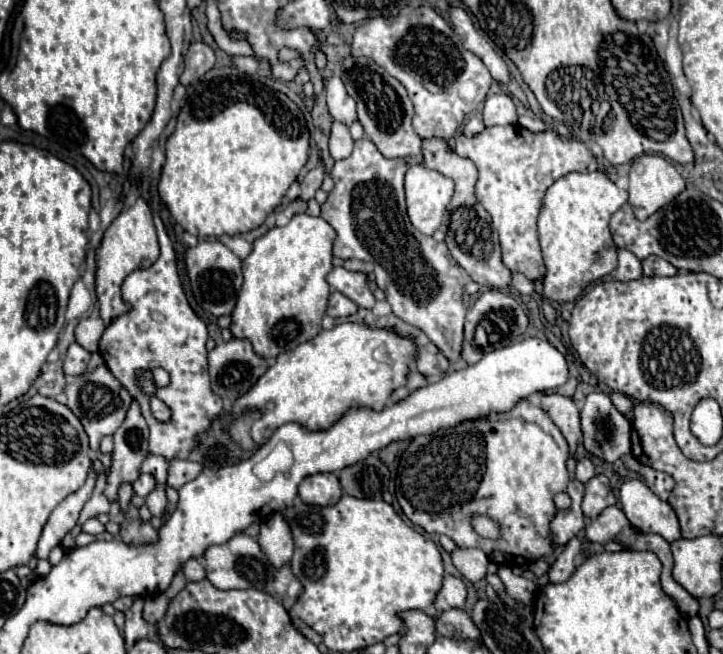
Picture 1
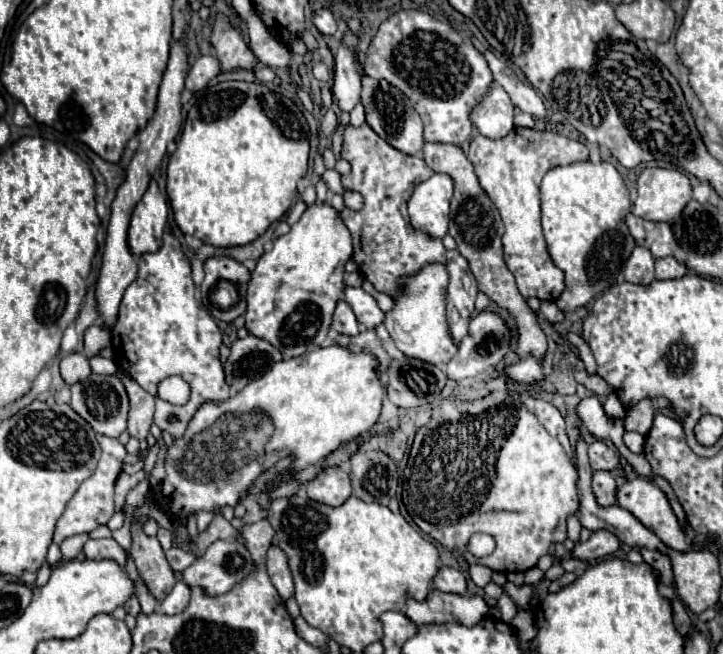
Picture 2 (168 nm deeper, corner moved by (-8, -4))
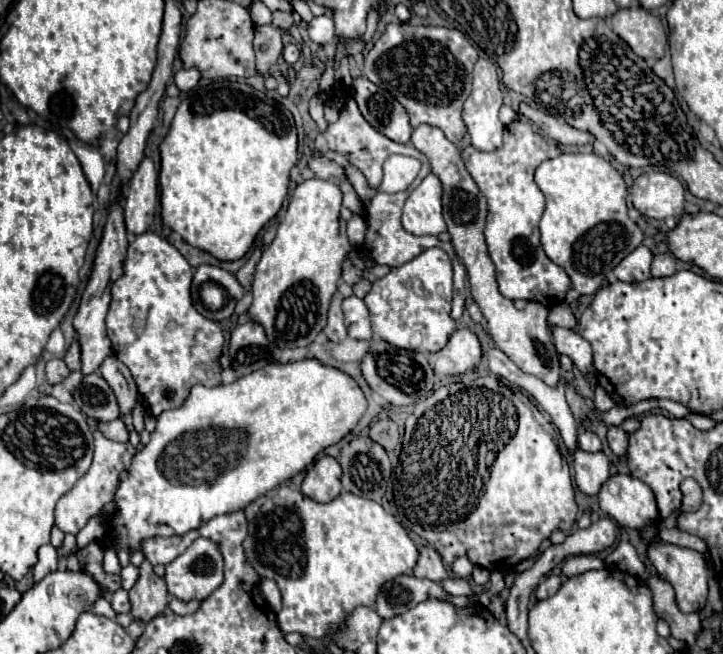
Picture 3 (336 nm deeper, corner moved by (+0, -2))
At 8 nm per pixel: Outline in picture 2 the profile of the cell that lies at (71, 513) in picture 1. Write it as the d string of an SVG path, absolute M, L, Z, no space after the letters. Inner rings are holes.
M98 435L98 443L102 447L102 457L98 461L98 467L96 467L94 475L90 475L80 485L76 495L68 501L64 515L58 519L56 531L54 531L54 543L56 545L60 545L68 537L74 537L78 533L90 533L96 527L106 525L108 519L114 515L114 483L118 479L118 473L122 471L122 459L126 455L126 449L118 439L110 439L104 435Z

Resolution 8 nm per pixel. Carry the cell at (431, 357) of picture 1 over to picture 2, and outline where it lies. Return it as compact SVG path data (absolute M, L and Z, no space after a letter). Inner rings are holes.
M428 265L416 277L404 279L404 289L396 299L396 305L390 313L386 313L384 325L394 339L396 347L408 357L422 359L426 363L434 363L436 367L444 367L454 355L456 345L450 339L448 323L444 317L444 289L448 285L448 273L442 265Z

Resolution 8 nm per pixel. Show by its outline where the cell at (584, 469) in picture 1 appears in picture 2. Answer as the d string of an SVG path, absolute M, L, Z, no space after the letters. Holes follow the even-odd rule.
M594 441L588 447L588 457L590 457L590 467L592 471L612 471L618 465L618 457L612 449L606 447L602 441Z

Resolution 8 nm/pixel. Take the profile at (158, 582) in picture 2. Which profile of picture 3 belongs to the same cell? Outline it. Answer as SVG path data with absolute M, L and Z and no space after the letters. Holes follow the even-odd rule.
M146 561L140 565L140 577L130 589L130 605L130 615L140 623L148 623L150 619L162 615L168 607L166 583L152 571L152 565Z

